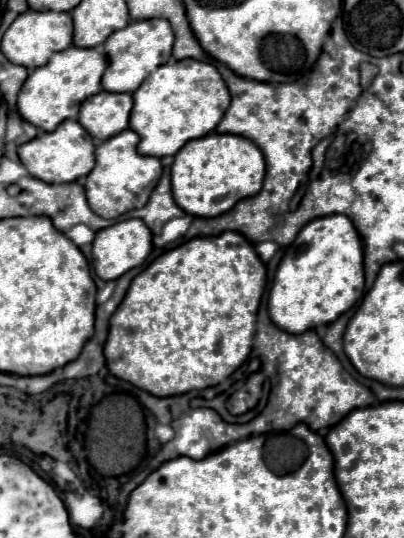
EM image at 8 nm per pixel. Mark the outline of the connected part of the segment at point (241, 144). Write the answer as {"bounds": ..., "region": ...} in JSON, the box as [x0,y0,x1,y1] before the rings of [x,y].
{"bounds":[171,133,265,217],"region":[[[209,133],[197,141],[189,141],[171,167],[171,185],[177,205],[195,217],[217,217],[227,213],[235,203],[259,193],[265,179],[263,153],[253,141],[241,135]]]}

